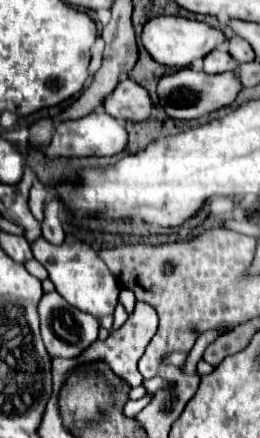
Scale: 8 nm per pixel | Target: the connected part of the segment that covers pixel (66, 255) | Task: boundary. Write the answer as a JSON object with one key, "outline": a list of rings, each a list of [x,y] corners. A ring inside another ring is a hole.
{"outline":[[[66,236],[64,246],[52,246],[48,242],[44,242],[44,238],[40,238],[40,242],[36,242],[36,246],[32,246],[34,258],[48,270],[50,280],[56,286],[56,292],[74,308],[92,314],[94,318],[104,318],[104,316],[112,316],[114,308],[118,304],[118,294],[120,294],[120,284],[112,278],[108,266],[104,266],[104,262],[98,258],[98,254],[78,242],[74,236]]]}

